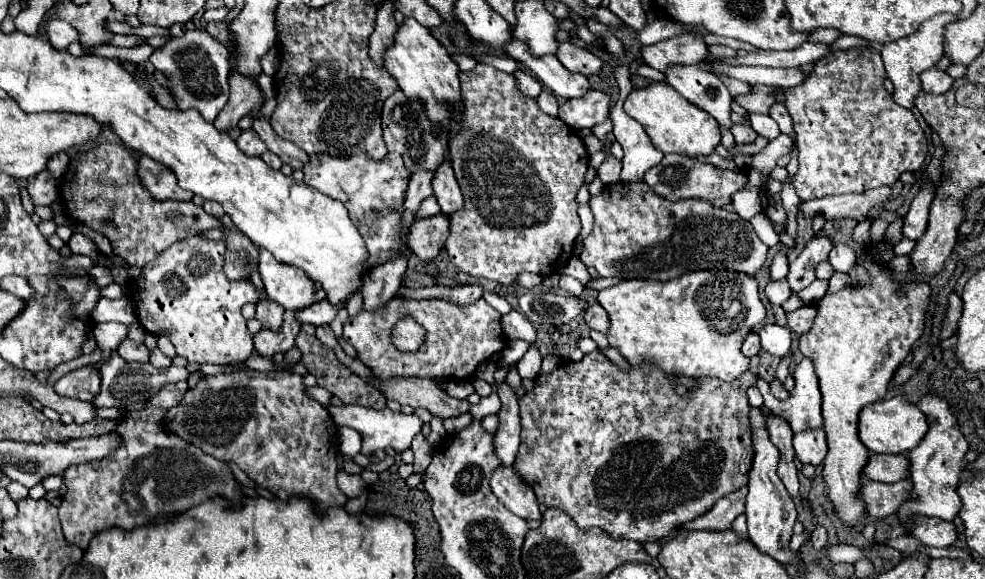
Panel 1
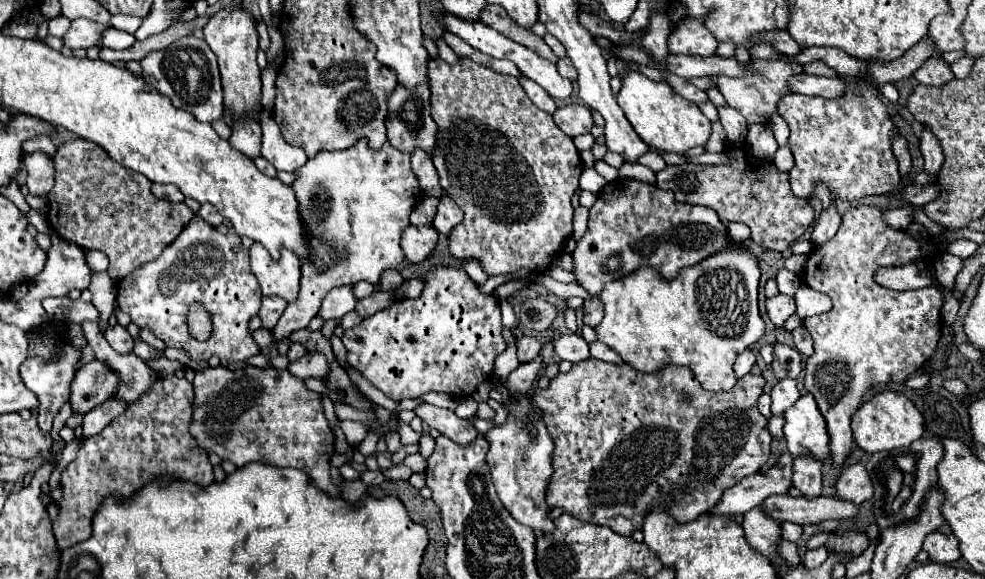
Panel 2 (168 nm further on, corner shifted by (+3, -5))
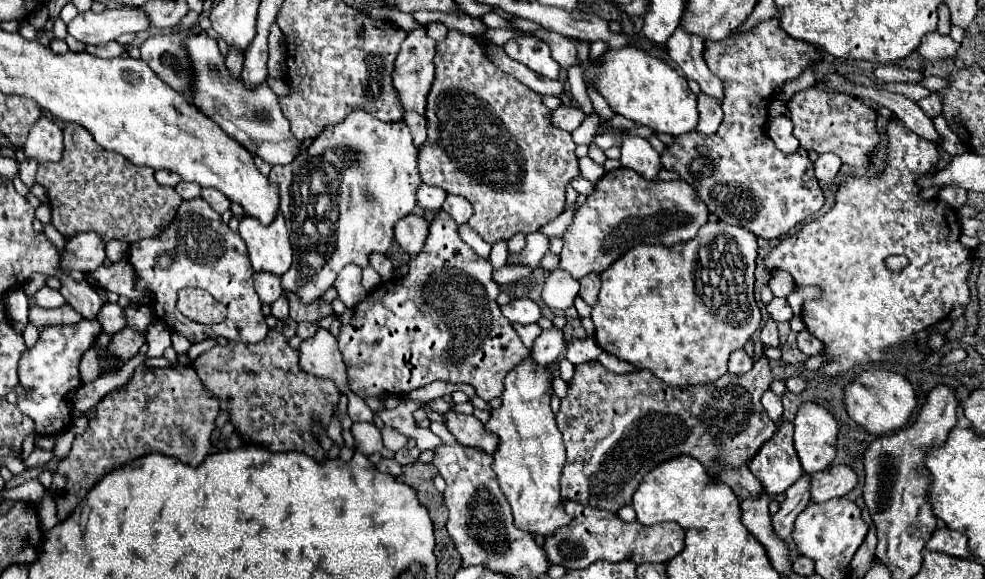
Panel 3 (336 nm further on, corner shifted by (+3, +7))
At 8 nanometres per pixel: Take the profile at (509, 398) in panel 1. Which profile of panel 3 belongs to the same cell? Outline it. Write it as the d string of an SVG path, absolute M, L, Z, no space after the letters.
M553 326L549 330L543 330L541 336L535 340L533 358L541 366L547 366L547 364L553 364L555 360L559 360L565 354L565 350L567 350L567 340L565 340L563 330Z

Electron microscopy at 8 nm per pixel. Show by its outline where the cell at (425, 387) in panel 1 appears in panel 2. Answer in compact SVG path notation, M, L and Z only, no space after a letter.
M419 404L415 410L413 410L423 422L427 422L431 428L437 428L443 436L459 442L459 444L465 444L465 442L471 442L471 438L477 436L477 430L473 424L469 424L467 420L459 418L455 412L451 410L445 410L445 408L437 408L437 406L431 406L431 404Z

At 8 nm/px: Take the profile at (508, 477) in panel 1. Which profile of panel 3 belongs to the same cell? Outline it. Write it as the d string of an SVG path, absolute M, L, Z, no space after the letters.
M527 356L507 372L503 382L503 404L491 412L491 420L485 424L487 430L499 436L499 448L493 454L493 470L501 492L511 506L515 526L529 534L549 538L557 528L571 522L563 510L563 500L559 494L559 478L565 466L565 446L561 432L555 426L555 414L549 406L553 376L547 366L537 366L533 356Z

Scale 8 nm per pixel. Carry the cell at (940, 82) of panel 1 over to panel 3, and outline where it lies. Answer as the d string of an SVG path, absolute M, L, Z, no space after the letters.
M929 32L929 34L925 34L925 38L919 46L919 52L925 60L939 60L939 58L953 58L957 48L959 48L959 44L951 36L945 36L939 32Z

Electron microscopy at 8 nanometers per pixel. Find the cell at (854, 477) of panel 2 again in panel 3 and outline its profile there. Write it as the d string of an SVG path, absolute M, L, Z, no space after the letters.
M829 466L817 474L811 474L809 492L811 502L827 502L837 496L845 496L857 484L857 474L849 466Z

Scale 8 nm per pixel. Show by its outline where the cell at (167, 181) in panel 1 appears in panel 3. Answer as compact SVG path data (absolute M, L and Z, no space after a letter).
M157 170L155 178L157 178L157 182L161 182L165 186L177 186L181 182L181 176L171 172L171 170Z

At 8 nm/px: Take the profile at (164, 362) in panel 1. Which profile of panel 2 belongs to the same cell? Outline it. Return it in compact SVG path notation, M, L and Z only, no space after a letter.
M135 340L135 348L133 352L143 360L143 362L153 362L153 360L159 360L163 356L163 352L157 352L155 348L151 348L149 344L145 344L143 340Z

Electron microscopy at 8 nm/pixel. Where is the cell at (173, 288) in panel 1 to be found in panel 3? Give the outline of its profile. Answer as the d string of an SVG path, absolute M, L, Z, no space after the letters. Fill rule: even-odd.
M203 198L183 200L179 210L187 210L187 214L177 216L157 238L137 240L129 246L129 262L137 272L137 288L153 294L157 318L189 342L201 342L207 336L223 336L245 344L261 342L269 328L261 314L261 300L253 288L253 268L243 238L231 232L221 214ZM181 288L201 288L221 302L227 308L225 326L203 326L183 316L177 310L177 292Z

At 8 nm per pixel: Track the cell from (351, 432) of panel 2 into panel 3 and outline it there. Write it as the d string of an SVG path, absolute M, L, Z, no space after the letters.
M355 422L351 426L351 434L355 438L355 448L363 454L379 452L383 458L393 458L394 452L383 446L381 432L373 422Z

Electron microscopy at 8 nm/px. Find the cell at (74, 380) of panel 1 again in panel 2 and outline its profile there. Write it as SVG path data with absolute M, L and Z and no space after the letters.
M89 362L75 372L71 382L71 408L73 412L87 414L95 406L103 404L117 388L117 376L103 362Z

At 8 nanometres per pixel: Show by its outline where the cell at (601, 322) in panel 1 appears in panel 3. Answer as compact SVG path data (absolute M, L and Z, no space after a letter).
M591 272L591 274L587 274L585 278L581 278L579 284L581 284L579 296L581 296L589 306L595 306L597 294L599 294L599 288L601 288L601 278L599 278L595 272Z

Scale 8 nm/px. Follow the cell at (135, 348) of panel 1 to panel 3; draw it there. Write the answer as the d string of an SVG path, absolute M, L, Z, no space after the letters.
M103 304L99 314L97 314L97 320L101 322L103 330L109 332L109 334L115 334L117 330L125 328L127 322L125 322L125 314L123 314L123 308L119 304Z

